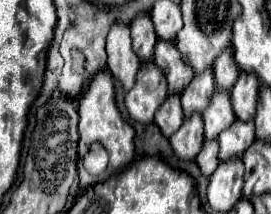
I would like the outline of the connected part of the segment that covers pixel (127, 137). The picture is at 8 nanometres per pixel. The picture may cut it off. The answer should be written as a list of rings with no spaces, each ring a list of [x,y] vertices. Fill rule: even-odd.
[[[100,71],[96,73],[96,77],[92,79],[90,87],[86,89],[86,93],[82,95],[80,103],[78,103],[78,113],[80,113],[80,125],[78,125],[78,131],[80,131],[80,145],[78,145],[78,155],[80,159],[84,157],[84,153],[88,151],[88,147],[92,143],[102,143],[108,153],[110,153],[110,163],[108,167],[104,169],[104,173],[100,175],[90,175],[84,165],[78,165],[78,175],[80,175],[80,187],[88,189],[88,187],[94,187],[96,183],[108,179],[110,175],[114,175],[116,171],[122,171],[126,169],[132,159],[134,159],[134,129],[122,119],[122,113],[118,111],[116,107],[116,101],[114,101],[114,85],[112,85],[112,77],[106,73],[106,71]]]

